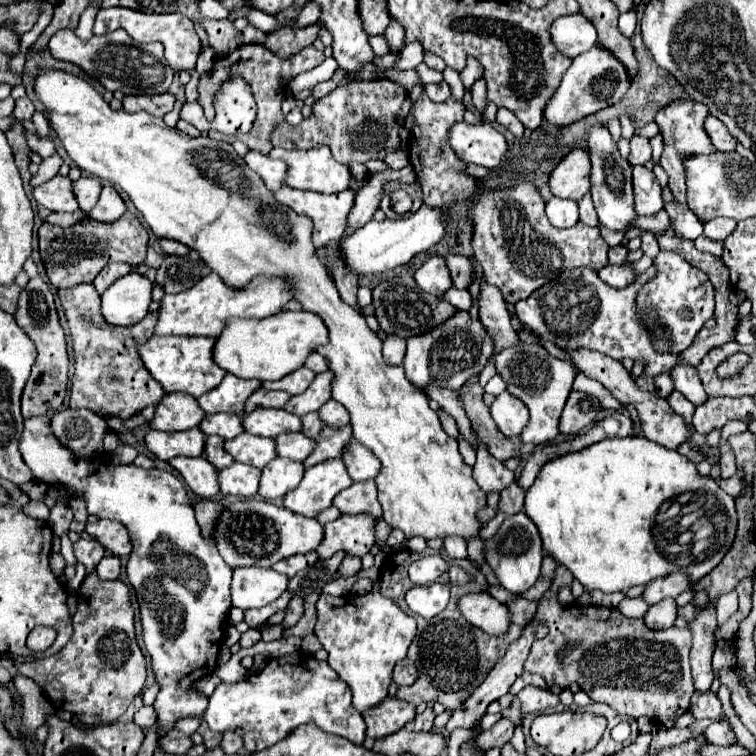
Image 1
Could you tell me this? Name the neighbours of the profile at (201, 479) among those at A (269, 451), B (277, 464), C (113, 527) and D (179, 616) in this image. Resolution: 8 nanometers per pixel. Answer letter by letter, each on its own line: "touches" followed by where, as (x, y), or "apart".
A: apart
B: apart
C: apart
D: touches (183, 482)

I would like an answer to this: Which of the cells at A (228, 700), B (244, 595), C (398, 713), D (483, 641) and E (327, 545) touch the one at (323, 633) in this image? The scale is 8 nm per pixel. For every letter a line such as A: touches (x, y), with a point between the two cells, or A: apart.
A: touches (347, 685)
B: apart
C: touches (375, 706)
D: touches (415, 635)
E: apart

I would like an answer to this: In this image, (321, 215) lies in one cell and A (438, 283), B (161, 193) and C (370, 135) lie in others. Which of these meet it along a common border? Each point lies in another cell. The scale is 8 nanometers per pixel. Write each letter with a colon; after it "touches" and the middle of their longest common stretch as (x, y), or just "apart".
A: apart
B: touches (300, 214)
C: apart

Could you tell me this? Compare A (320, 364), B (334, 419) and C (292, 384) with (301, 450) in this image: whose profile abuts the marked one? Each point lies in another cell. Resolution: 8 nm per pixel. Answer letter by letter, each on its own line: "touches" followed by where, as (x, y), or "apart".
A: apart
B: apart
C: apart

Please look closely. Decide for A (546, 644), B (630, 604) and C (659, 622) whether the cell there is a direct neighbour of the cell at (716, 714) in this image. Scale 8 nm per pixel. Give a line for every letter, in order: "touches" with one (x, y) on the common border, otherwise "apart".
A: touches (690, 699)
B: apart
C: apart

